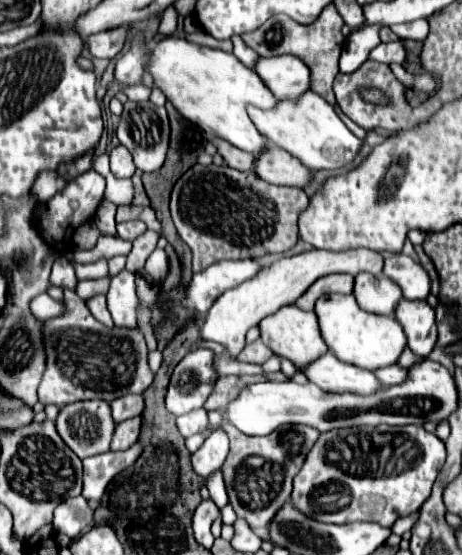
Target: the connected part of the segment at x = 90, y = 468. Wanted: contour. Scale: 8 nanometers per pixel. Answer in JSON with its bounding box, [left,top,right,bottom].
[82,443,142,507]

